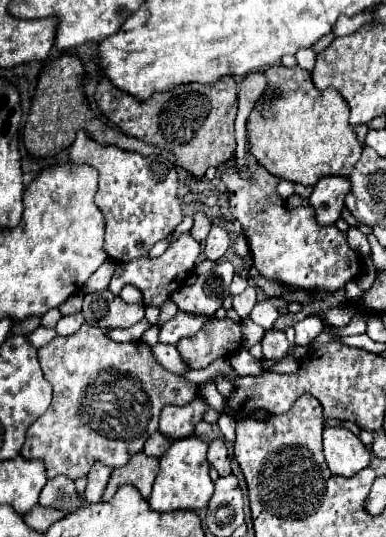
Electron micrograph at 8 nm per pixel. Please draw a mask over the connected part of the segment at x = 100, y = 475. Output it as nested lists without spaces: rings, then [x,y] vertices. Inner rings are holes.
[[[94,463],[90,473],[88,473],[88,485],[86,485],[86,491],[84,491],[84,497],[86,497],[86,503],[98,503],[102,499],[102,493],[106,489],[106,483],[112,475],[114,467],[108,467],[104,463]]]

